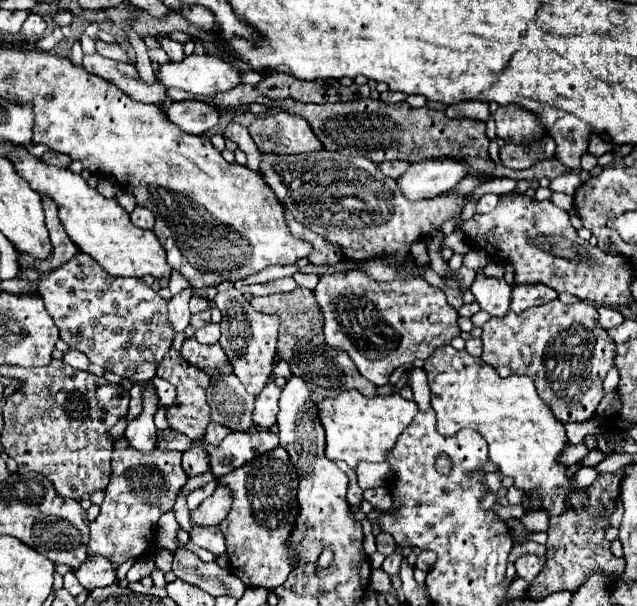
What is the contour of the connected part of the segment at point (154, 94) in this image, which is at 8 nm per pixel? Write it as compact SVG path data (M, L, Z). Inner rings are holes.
M86 54L82 66L88 68L88 72L94 72L94 74L110 80L112 84L120 86L134 100L156 104L156 102L168 98L166 90L160 82L156 82L156 86L154 84L144 84L138 76L138 70L132 64L116 62L116 60L104 58L100 54Z

